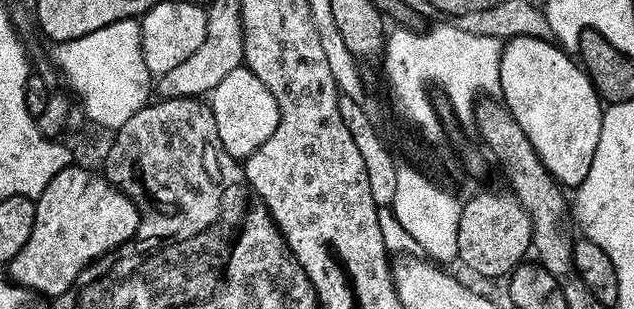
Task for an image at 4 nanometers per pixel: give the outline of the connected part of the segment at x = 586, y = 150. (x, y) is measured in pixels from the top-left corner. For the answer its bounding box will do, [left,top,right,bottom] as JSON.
[498,35,603,190]

